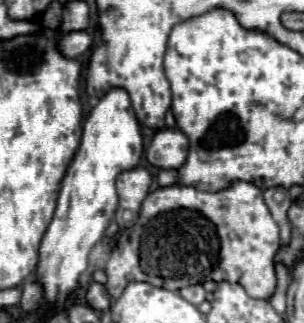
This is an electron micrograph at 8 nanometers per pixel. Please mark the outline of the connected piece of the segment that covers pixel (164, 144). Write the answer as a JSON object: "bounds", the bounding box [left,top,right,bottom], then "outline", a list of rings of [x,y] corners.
{"bounds":[146,128,188,170],"outline":[[[162,128],[152,138],[146,158],[152,166],[176,170],[188,156],[188,138],[178,128]]]}

